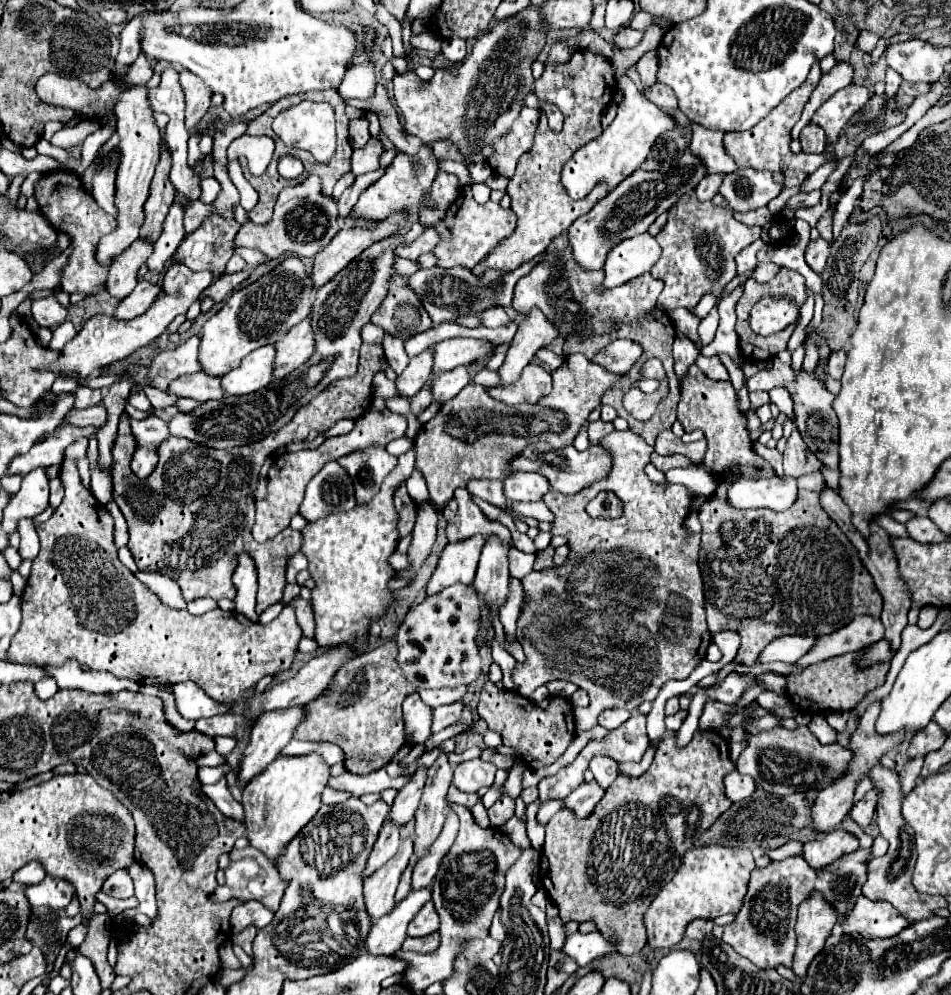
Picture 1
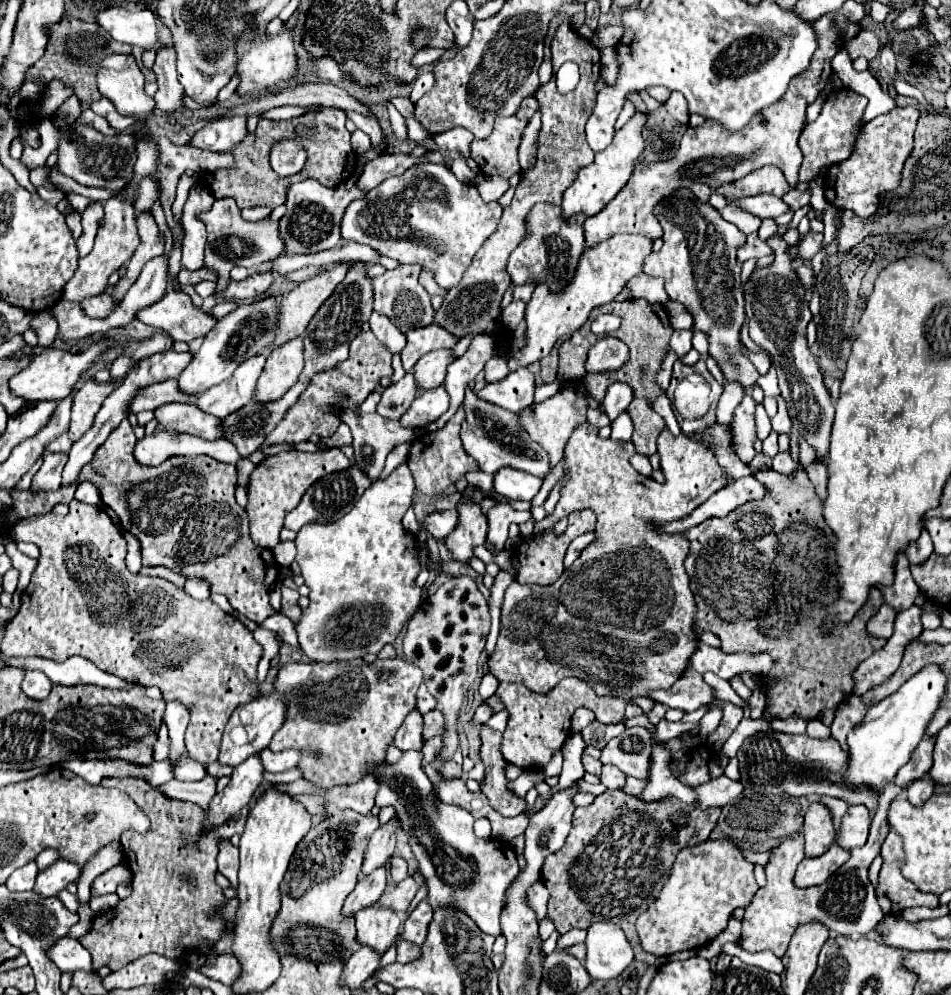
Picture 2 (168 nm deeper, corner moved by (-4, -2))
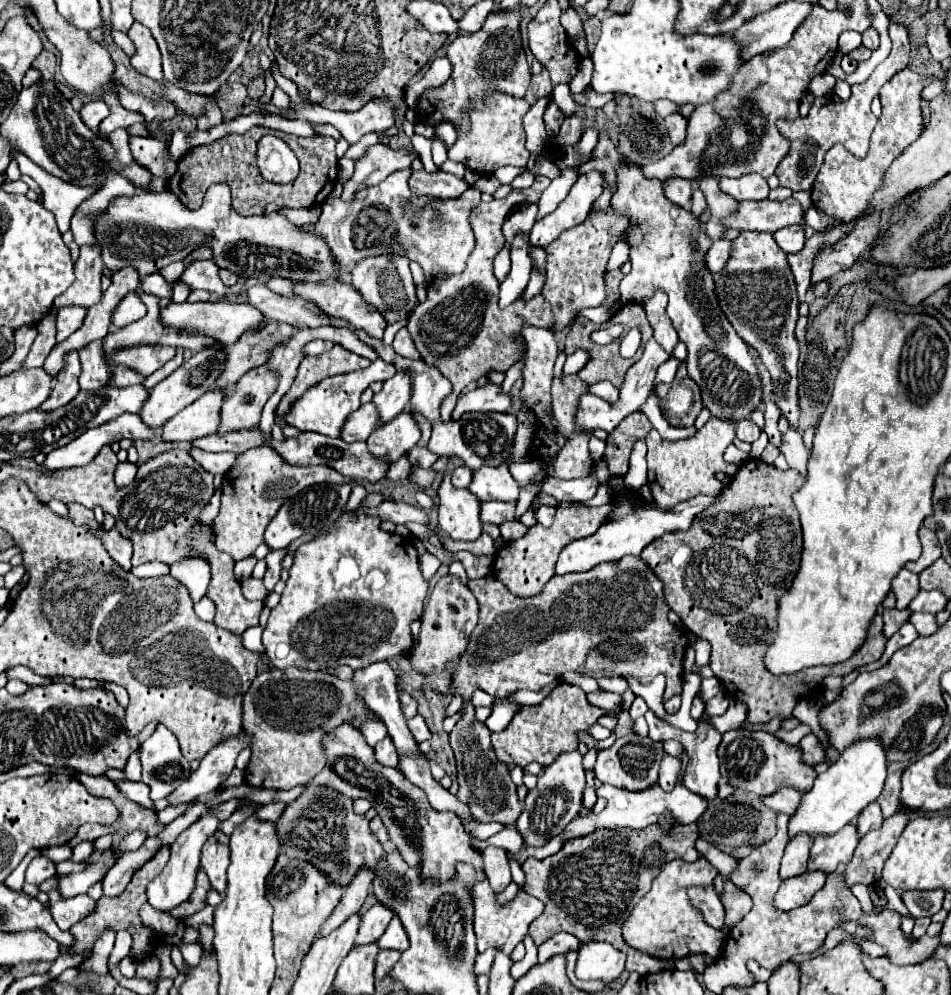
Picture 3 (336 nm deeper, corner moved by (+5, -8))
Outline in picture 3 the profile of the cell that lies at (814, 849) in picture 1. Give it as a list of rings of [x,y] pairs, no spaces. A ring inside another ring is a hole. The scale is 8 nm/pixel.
[[[807,872],[789,880],[783,880],[777,894],[775,894],[775,906],[777,910],[793,910],[799,906],[809,904],[813,894],[821,890],[825,884],[825,874],[821,872]]]

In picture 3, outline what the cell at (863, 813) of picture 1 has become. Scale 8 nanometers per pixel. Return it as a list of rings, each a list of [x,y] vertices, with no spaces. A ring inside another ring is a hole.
[[[851,824],[841,828],[837,834],[829,836],[829,838],[817,836],[811,846],[807,872],[819,870],[819,872],[831,874],[831,872],[843,870],[847,866],[849,858],[853,856],[857,842],[859,842],[859,834],[857,834],[857,828]]]

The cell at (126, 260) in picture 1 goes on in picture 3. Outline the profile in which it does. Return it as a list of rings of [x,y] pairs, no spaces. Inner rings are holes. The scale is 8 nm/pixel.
[[[67,306],[61,308],[57,314],[57,344],[63,342],[65,338],[69,338],[75,330],[81,328],[81,322],[85,318],[85,308],[79,306]]]

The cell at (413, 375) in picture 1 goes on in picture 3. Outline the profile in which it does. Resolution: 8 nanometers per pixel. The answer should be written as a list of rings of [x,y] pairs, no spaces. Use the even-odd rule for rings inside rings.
[[[371,402],[359,406],[349,418],[345,420],[345,426],[341,428],[341,440],[345,442],[357,442],[357,440],[367,440],[369,434],[377,428],[379,416],[377,410]]]

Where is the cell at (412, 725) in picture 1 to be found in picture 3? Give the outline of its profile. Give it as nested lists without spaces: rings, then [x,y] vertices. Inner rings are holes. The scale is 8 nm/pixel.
[[[389,736],[375,746],[375,760],[383,766],[391,766],[391,768],[397,766],[397,748]]]

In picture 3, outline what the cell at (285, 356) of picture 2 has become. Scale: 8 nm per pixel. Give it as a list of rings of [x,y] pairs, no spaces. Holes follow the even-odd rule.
[[[259,366],[245,374],[229,392],[221,406],[221,422],[217,434],[235,430],[251,430],[259,424],[261,410],[277,388],[277,374],[267,366]]]

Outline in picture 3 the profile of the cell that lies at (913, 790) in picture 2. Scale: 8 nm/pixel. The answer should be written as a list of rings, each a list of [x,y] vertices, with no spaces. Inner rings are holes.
[[[901,810],[889,820],[885,820],[879,830],[869,832],[859,840],[853,860],[843,870],[843,880],[847,886],[855,884],[869,886],[881,878],[883,864],[889,858],[893,846],[897,844],[897,838],[903,832],[905,824],[907,824],[905,810]]]

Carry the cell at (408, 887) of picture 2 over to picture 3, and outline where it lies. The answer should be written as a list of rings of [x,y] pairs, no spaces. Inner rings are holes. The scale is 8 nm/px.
[[[379,902],[373,908],[369,908],[361,916],[361,926],[359,926],[359,932],[355,938],[355,946],[377,942],[381,938],[381,934],[385,932],[385,926],[389,924],[391,918],[393,918],[393,912]]]

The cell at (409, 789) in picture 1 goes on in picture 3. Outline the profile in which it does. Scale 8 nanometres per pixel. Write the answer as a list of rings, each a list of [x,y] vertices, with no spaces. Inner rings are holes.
[[[361,868],[361,870],[355,874],[353,882],[347,886],[345,894],[341,896],[337,908],[335,908],[333,914],[325,920],[325,924],[321,926],[317,938],[325,936],[325,934],[331,934],[331,932],[337,930],[337,928],[339,928],[339,926],[349,918],[349,916],[353,916],[353,914],[359,912],[361,904],[365,902],[367,894],[369,894],[371,880],[373,880],[373,872],[371,872],[369,868]]]

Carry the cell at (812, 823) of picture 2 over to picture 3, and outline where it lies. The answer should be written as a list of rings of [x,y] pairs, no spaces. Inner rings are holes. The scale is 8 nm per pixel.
[[[799,834],[797,838],[793,838],[787,846],[785,846],[785,854],[781,860],[781,868],[779,868],[779,876],[781,880],[799,876],[807,870],[807,860],[809,860],[809,846],[811,846],[811,838],[805,834]]]

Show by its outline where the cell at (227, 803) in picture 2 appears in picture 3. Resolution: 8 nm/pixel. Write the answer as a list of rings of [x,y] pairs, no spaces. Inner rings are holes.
[[[209,812],[205,814],[201,820],[197,820],[193,826],[189,826],[185,832],[179,834],[179,838],[173,842],[171,846],[171,858],[167,862],[167,866],[163,868],[163,872],[149,882],[147,886],[147,902],[159,910],[159,912],[169,912],[175,906],[179,906],[181,902],[185,902],[191,892],[195,890],[195,878],[197,878],[197,870],[199,870],[199,858],[201,858],[201,846],[207,842],[209,836],[215,834],[215,830],[219,828],[219,820]]]

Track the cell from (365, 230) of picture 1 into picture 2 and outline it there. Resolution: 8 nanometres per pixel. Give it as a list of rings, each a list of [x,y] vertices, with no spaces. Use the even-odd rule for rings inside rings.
[[[336,262],[336,264],[330,264],[328,270],[322,268],[316,276],[312,276],[310,280],[306,282],[300,282],[294,290],[290,290],[286,296],[280,298],[280,322],[278,322],[278,336],[274,340],[276,346],[292,340],[292,338],[298,338],[304,334],[308,322],[312,320],[312,316],[318,312],[318,308],[322,306],[322,302],[334,292],[334,288],[340,284],[340,280],[346,276],[346,272],[350,270],[350,264],[354,262]]]

